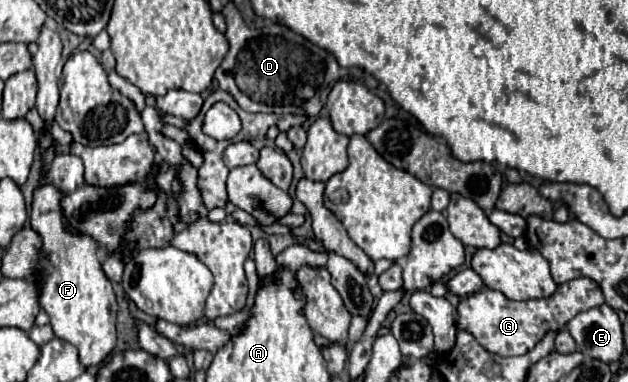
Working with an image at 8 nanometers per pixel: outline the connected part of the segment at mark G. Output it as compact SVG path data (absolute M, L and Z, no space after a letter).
M574 278L566 284L558 284L556 292L546 300L508 300L498 290L480 290L472 296L466 296L458 304L458 328L468 330L474 334L474 338L488 350L500 356L520 356L532 350L546 332L550 330L562 330L568 320L572 320L576 314L596 308L604 304L602 290L598 284L590 278Z

